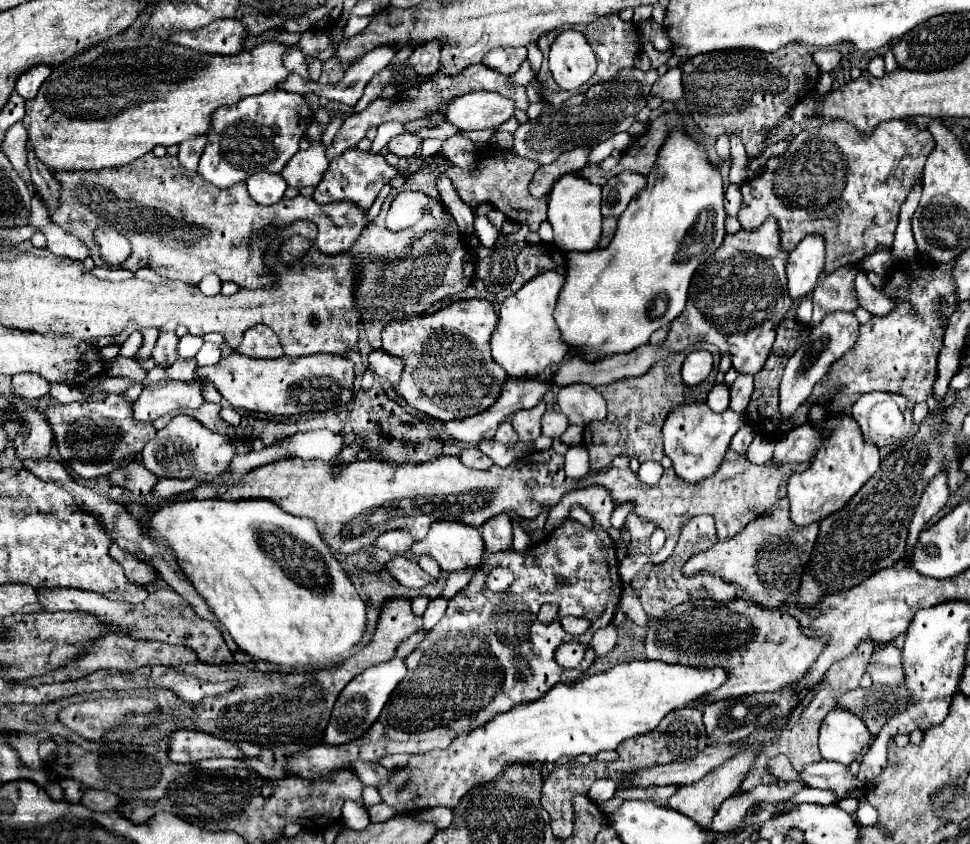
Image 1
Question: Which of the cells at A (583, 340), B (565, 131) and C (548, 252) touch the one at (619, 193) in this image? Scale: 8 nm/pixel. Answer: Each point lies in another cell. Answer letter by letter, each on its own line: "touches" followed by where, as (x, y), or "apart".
A: touches (635, 197)
B: apart
C: apart

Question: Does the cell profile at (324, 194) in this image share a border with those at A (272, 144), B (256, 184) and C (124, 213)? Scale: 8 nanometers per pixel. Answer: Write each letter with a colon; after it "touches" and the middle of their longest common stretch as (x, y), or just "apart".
A: apart
B: apart
C: touches (339, 201)

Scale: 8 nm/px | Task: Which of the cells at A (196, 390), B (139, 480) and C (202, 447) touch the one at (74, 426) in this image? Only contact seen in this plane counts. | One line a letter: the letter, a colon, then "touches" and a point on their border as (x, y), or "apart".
A: touches (138, 419)
B: touches (122, 467)
C: touches (146, 444)

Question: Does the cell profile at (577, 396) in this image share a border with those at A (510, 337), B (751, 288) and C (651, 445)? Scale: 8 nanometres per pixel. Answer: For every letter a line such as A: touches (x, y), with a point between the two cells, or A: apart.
A: apart
B: touches (578, 383)
C: touches (605, 408)

